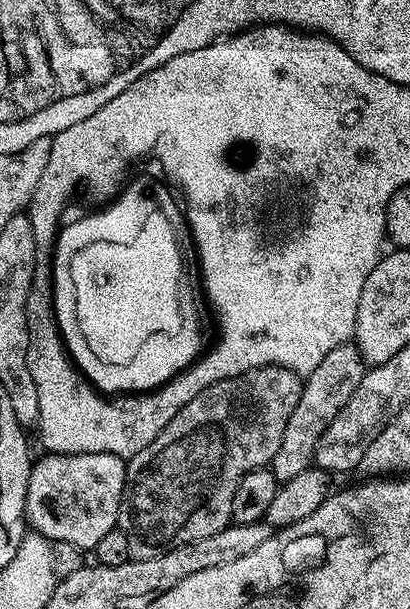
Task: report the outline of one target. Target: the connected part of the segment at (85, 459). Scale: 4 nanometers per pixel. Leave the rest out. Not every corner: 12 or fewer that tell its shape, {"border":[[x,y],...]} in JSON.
{"border":[[124,456],[36,458],[37,535],[94,549],[116,530]]}

